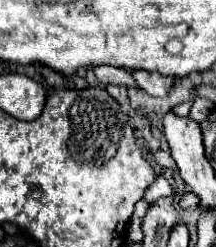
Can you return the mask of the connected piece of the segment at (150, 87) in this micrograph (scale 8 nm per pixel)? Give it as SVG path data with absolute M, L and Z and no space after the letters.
M133 71L133 77L137 85L153 97L167 97L175 85L173 77L163 77L159 73L149 73L149 71Z

